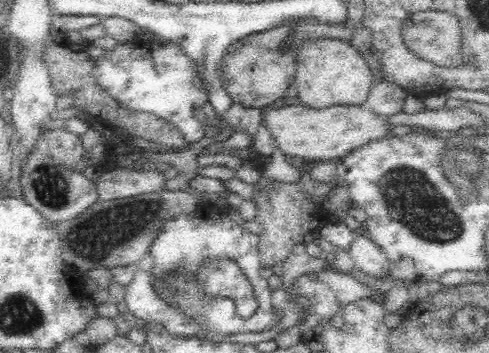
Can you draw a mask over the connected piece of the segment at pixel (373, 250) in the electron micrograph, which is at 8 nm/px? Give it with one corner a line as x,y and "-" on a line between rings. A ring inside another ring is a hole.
356,231
353,233
350,246
347,248
356,267
360,267
364,273
376,277
388,275
391,267
388,255
378,243
372,240
372,237

